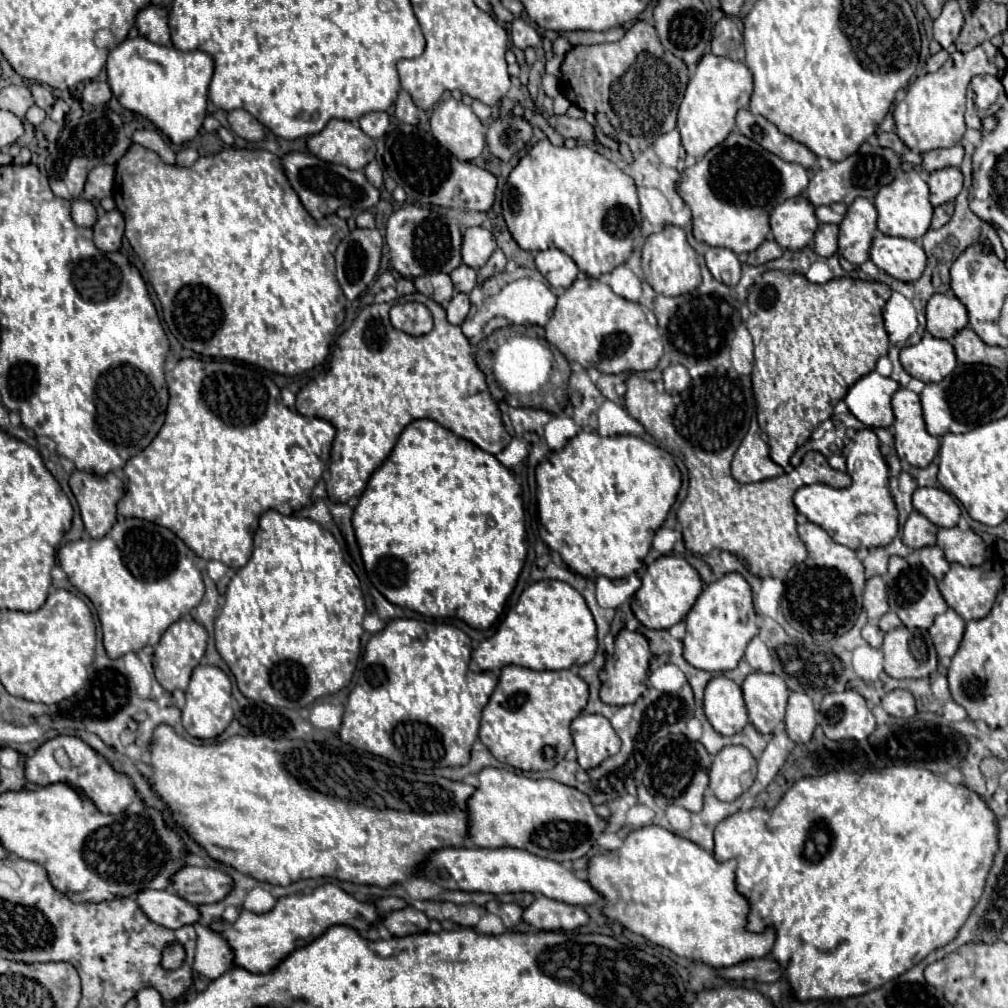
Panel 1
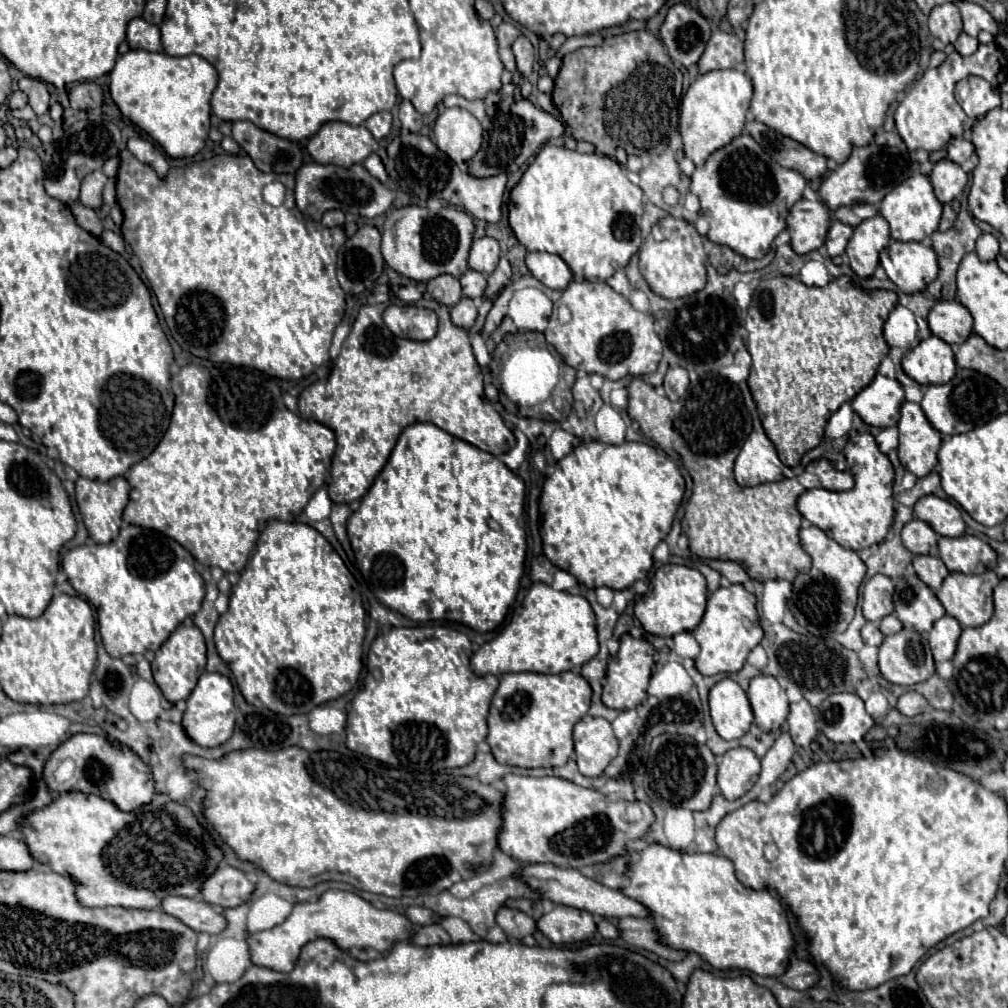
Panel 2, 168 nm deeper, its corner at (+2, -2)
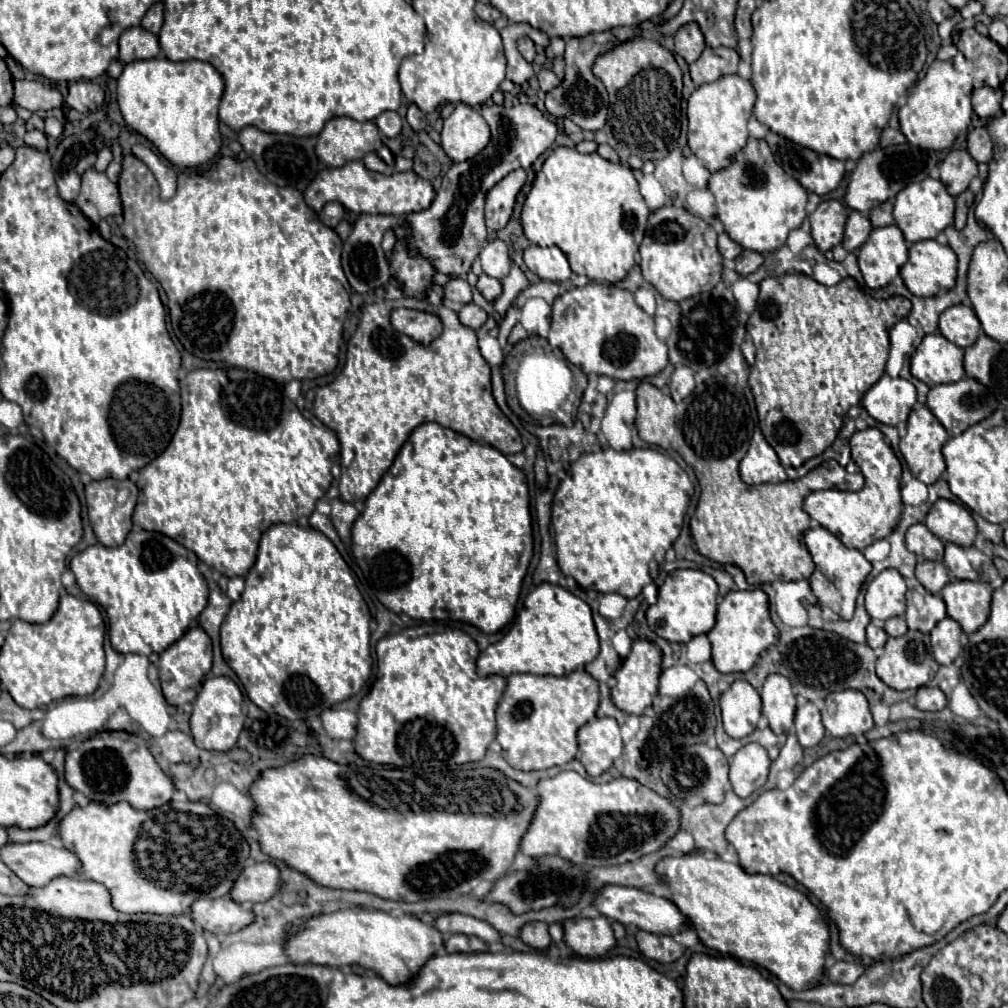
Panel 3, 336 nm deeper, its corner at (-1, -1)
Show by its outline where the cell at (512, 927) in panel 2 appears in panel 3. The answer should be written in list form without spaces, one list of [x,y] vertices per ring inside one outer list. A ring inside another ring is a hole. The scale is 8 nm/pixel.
[[[532,923],[532,925],[526,925],[520,933],[520,939],[530,945],[532,949],[538,949],[538,951],[544,951],[552,939],[550,939],[550,933],[548,933],[548,925],[544,923]]]

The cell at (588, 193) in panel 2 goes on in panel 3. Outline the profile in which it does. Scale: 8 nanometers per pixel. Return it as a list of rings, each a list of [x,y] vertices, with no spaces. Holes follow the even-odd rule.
[[[556,147],[550,157],[544,161],[542,169],[538,171],[532,191],[528,193],[524,207],[522,207],[522,227],[524,235],[534,245],[546,247],[560,247],[574,273],[586,275],[600,283],[618,283],[622,281],[628,271],[634,267],[634,257],[644,237],[646,219],[650,209],[646,207],[640,191],[638,181],[630,167],[620,163],[610,163],[602,159],[598,153],[582,155],[570,147]]]

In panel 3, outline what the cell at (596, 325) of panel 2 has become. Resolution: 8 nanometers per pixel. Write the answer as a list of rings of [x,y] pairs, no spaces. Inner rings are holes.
[[[590,283],[586,287],[574,287],[560,295],[552,305],[552,331],[548,335],[548,343],[558,347],[564,357],[580,367],[586,375],[606,375],[612,379],[646,379],[660,373],[668,365],[668,347],[654,333],[654,319],[646,315],[634,301],[634,295],[626,289],[616,289],[608,285]]]

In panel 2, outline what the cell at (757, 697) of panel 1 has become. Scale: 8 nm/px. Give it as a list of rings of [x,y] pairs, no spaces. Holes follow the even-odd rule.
[[[755,676],[749,682],[747,698],[755,714],[755,724],[763,732],[775,732],[781,728],[789,712],[789,702],[785,690],[773,676]]]

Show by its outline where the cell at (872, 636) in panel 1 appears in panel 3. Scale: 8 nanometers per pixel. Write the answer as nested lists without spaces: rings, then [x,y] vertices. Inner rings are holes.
[[[870,623],[868,629],[866,629],[866,633],[868,633],[868,645],[870,645],[872,649],[882,647],[882,645],[886,643],[886,639],[888,639],[886,631],[884,631],[878,623]]]

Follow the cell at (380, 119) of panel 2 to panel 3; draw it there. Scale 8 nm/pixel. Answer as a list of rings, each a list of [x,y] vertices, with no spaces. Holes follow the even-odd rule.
[[[384,111],[378,119],[376,119],[378,129],[386,135],[386,137],[396,137],[402,129],[402,119],[396,111]]]

